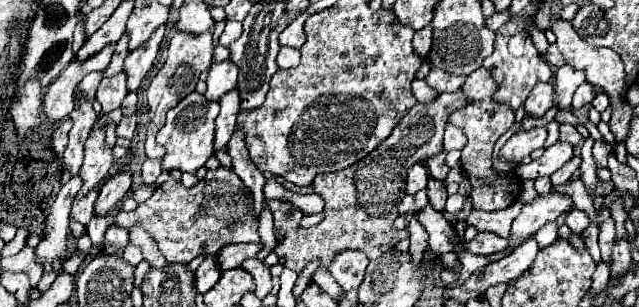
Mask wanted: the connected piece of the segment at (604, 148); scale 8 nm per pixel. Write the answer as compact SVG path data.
M601 140L595 142L595 146L593 146L593 158L595 158L597 166L607 168L607 156L609 156L609 152L611 152L609 144L605 144L605 142L601 142Z

